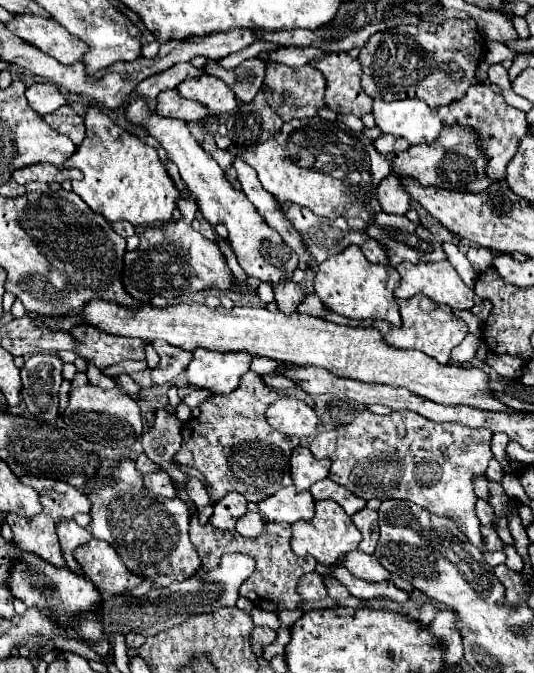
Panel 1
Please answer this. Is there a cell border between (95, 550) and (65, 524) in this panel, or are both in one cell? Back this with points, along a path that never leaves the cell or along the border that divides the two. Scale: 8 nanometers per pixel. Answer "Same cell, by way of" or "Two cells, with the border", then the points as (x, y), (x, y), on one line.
Two cells, with the border (81, 572), (80, 564), (74, 559), (73, 550), (76, 547), (80, 547), (80, 545), (88, 543), (93, 538)

